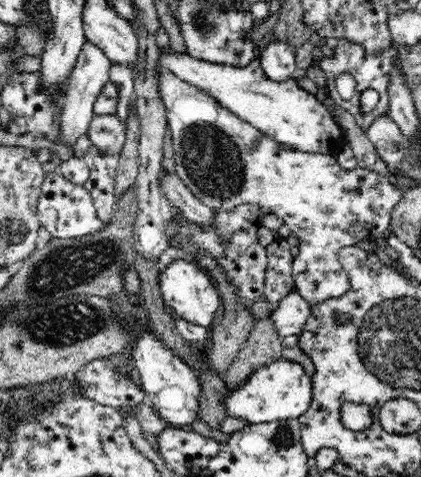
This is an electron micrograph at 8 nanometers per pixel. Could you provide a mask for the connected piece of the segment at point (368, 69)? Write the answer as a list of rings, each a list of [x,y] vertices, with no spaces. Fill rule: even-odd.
[[[340,39],[339,42],[333,43],[334,55],[332,57],[322,57],[318,61],[318,66],[322,68],[322,72],[324,72],[324,76],[326,76],[325,84],[326,87],[323,91],[327,92],[334,102],[338,105],[338,107],[347,110],[356,118],[356,125],[360,127],[361,130],[367,132],[368,127],[372,125],[372,123],[376,122],[377,118],[386,116],[389,114],[389,94],[388,89],[391,85],[390,75],[392,71],[395,69],[395,66],[399,63],[399,51],[395,49],[394,46],[388,47],[388,51],[383,51],[383,53],[379,53],[378,56],[369,56],[360,46],[354,46],[353,43],[348,43],[345,39]],[[340,73],[350,73],[354,80],[356,81],[356,93],[352,99],[348,102],[344,102],[342,98],[340,98],[340,94],[338,94],[336,88],[336,77],[340,75]],[[365,92],[373,92],[380,95],[380,101],[375,106],[375,109],[367,115],[362,115],[360,106],[360,96]]]

